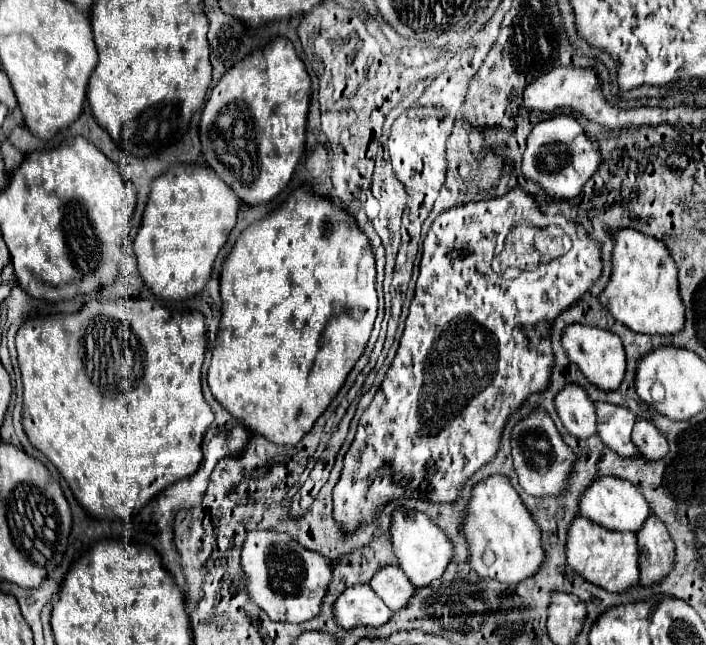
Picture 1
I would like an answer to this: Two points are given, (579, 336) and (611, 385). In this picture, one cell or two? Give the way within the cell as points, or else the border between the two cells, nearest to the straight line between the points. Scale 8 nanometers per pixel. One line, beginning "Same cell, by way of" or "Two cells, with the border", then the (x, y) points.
Same cell, by way of (592, 345), (610, 383)

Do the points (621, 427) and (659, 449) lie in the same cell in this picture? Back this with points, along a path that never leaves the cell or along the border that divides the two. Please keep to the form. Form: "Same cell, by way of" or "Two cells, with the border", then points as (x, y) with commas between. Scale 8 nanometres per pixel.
Two cells, with the border (637, 419), (632, 430), (632, 440), (633, 443), (635, 443), (636, 448), (639, 449), (639, 451), (641, 452), (642, 458)

